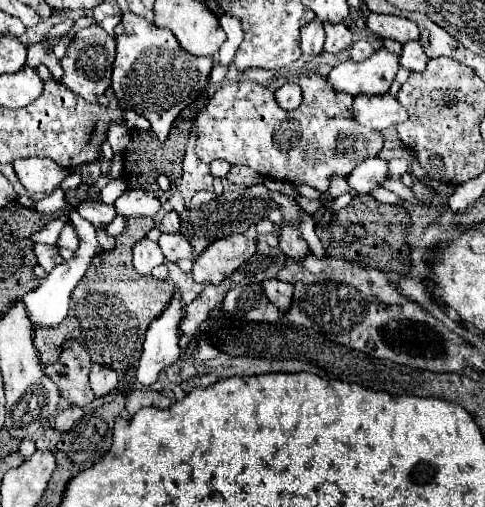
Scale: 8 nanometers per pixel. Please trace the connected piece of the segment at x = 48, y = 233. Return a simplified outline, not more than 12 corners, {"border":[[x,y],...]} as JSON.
{"border":[[68,216],[52,220],[42,231],[30,236],[33,242],[57,244]]}

